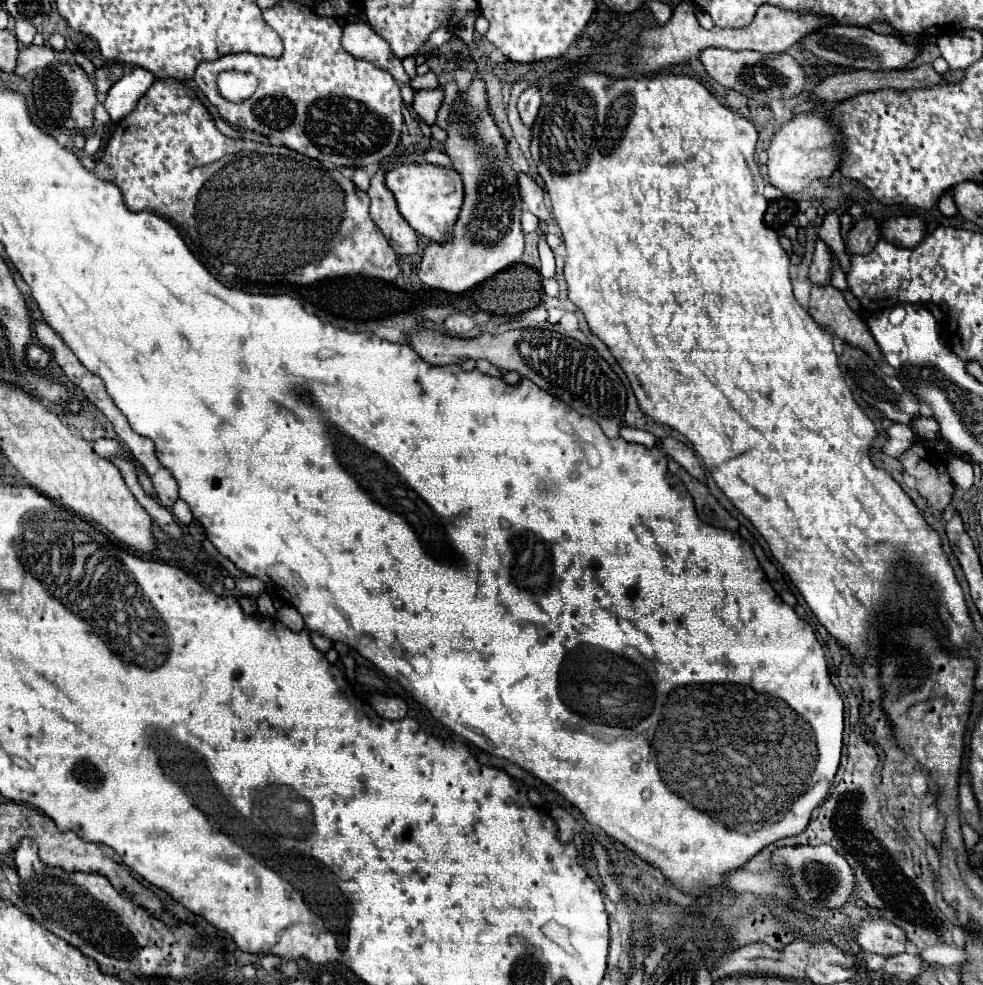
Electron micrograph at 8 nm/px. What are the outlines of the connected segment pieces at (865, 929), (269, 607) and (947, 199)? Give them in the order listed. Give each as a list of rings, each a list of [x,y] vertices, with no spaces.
[[[863,921],[857,927],[857,943],[867,953],[891,957],[905,953],[907,933],[889,921]]]
[[[261,593],[257,597],[257,607],[261,611],[261,615],[275,615],[275,605],[273,605],[273,597],[269,593]]]
[[[949,193],[941,195],[941,199],[939,199],[939,209],[941,209],[941,213],[943,213],[943,215],[949,215],[949,217],[957,213],[957,207]]]

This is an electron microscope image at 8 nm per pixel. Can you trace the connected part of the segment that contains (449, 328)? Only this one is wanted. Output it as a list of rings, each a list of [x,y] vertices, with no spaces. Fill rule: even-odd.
[[[457,312],[444,321],[444,328],[448,334],[460,336],[471,332],[474,328],[474,322],[464,312]]]

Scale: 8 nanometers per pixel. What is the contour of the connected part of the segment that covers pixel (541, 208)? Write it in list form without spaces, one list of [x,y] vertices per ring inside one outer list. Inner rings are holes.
[[[525,173],[517,175],[517,185],[519,185],[519,195],[521,195],[525,209],[529,209],[535,217],[543,219],[545,223],[549,223],[551,213],[543,203],[543,189]]]

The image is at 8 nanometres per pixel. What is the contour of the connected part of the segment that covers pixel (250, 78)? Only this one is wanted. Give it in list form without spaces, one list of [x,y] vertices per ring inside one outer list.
[[[223,71],[217,79],[219,93],[229,101],[243,101],[251,97],[251,93],[257,89],[257,79],[251,73],[241,71]]]

